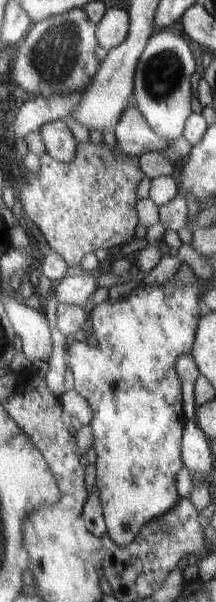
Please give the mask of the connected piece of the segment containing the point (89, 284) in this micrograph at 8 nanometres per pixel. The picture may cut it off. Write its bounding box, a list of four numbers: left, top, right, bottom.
[53,272,96,306]

